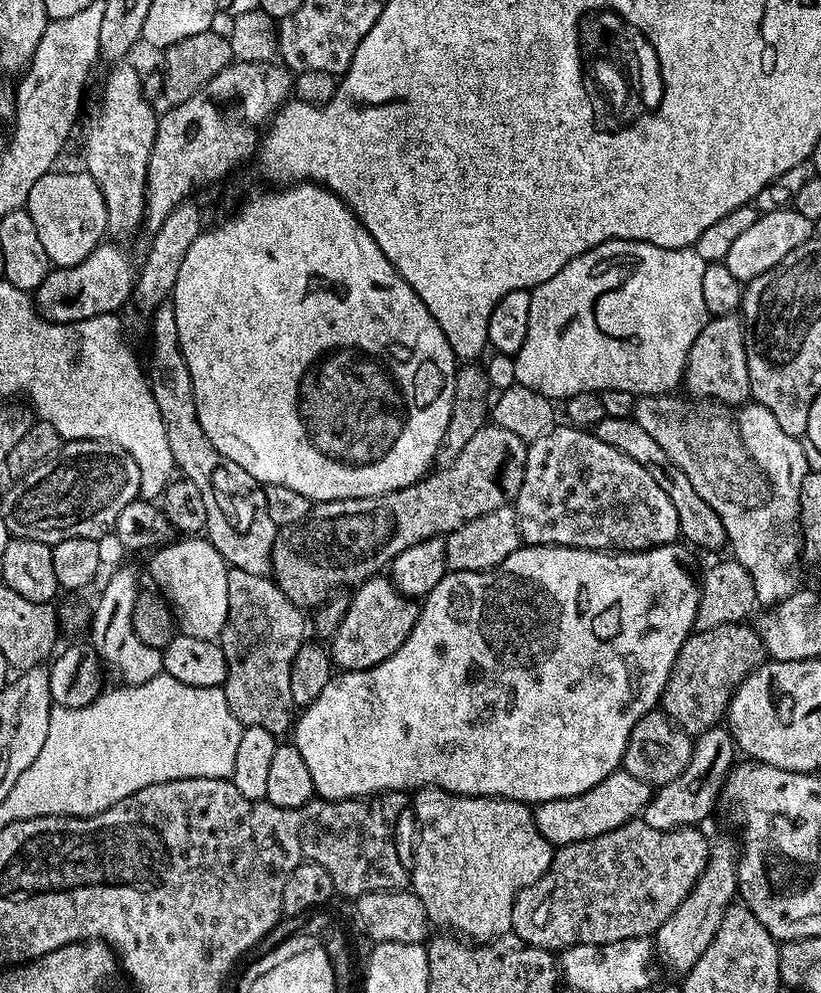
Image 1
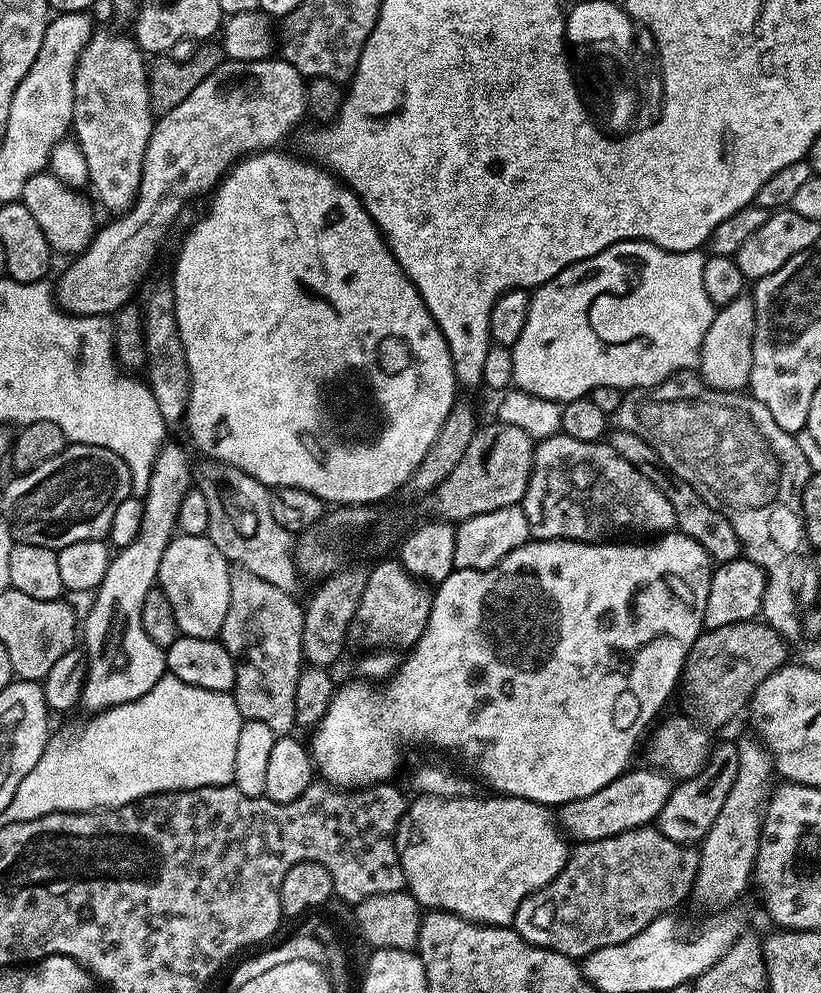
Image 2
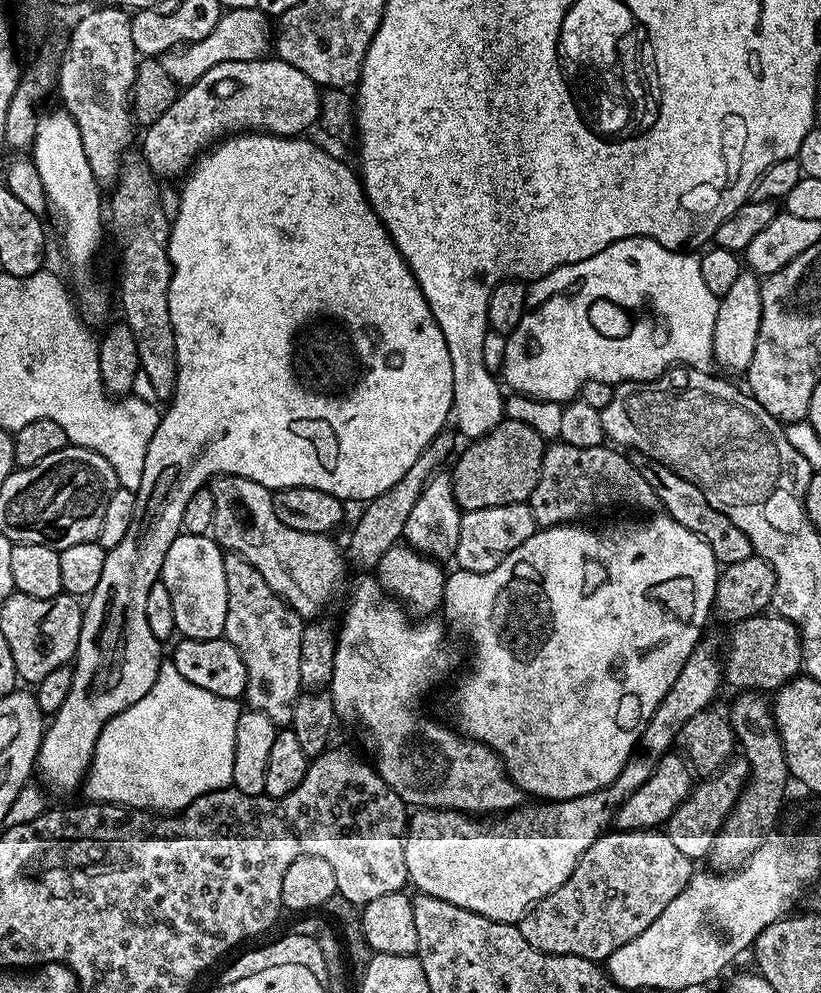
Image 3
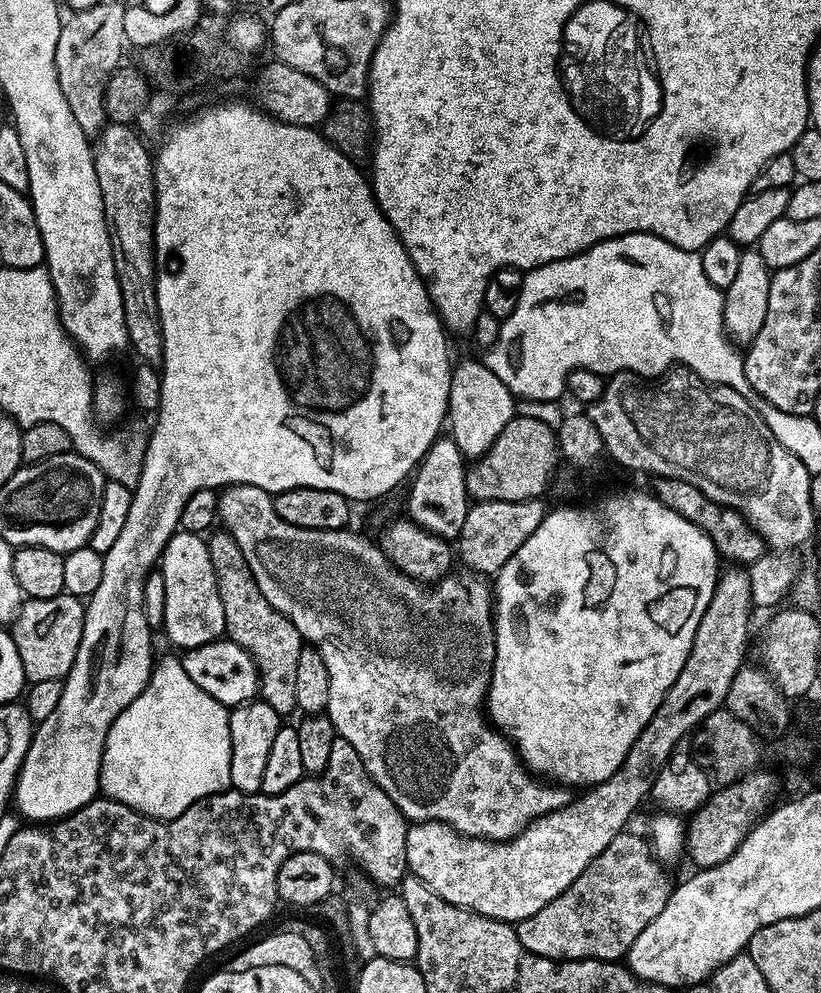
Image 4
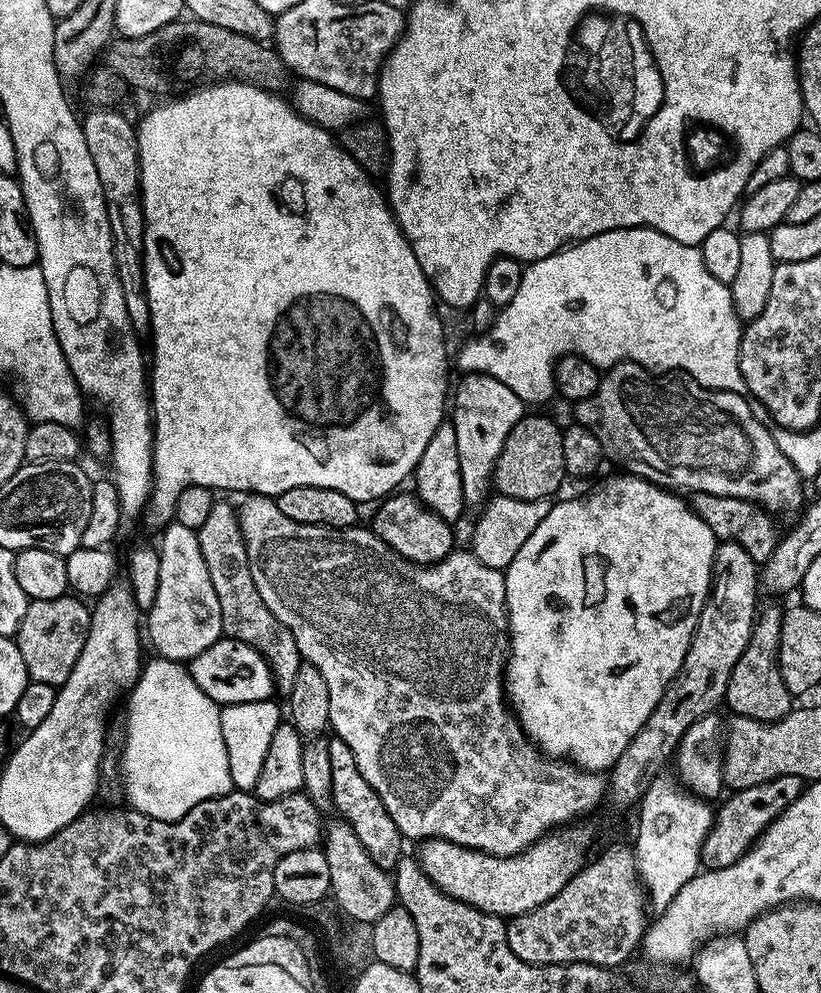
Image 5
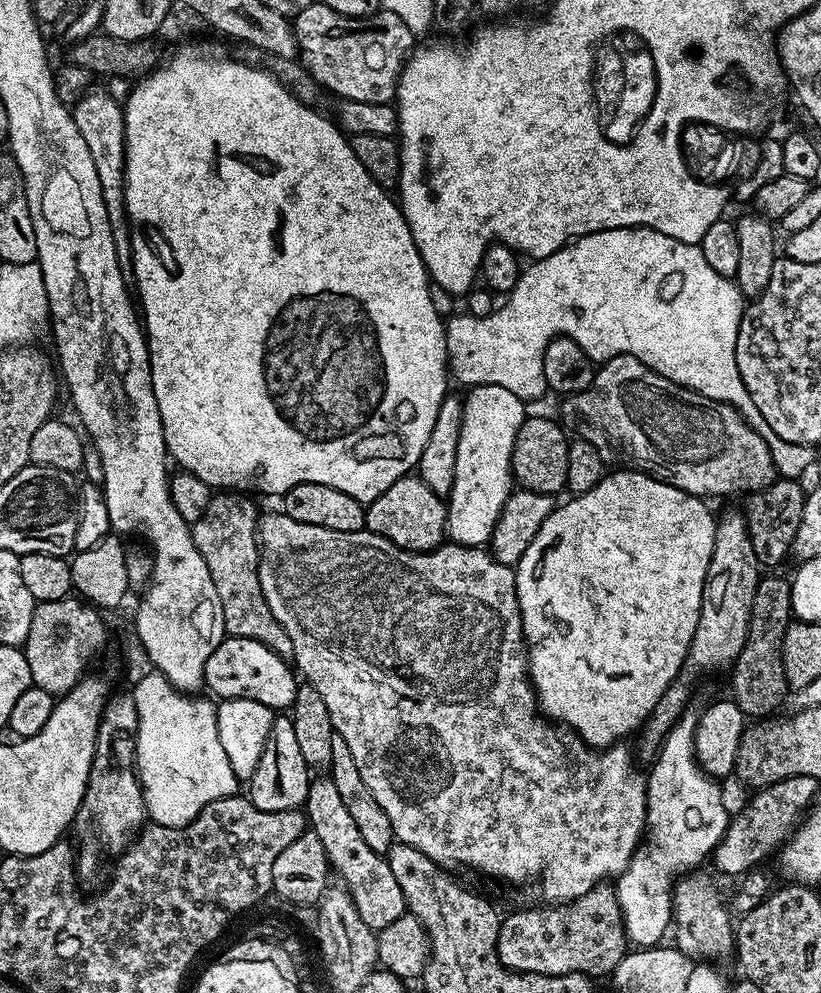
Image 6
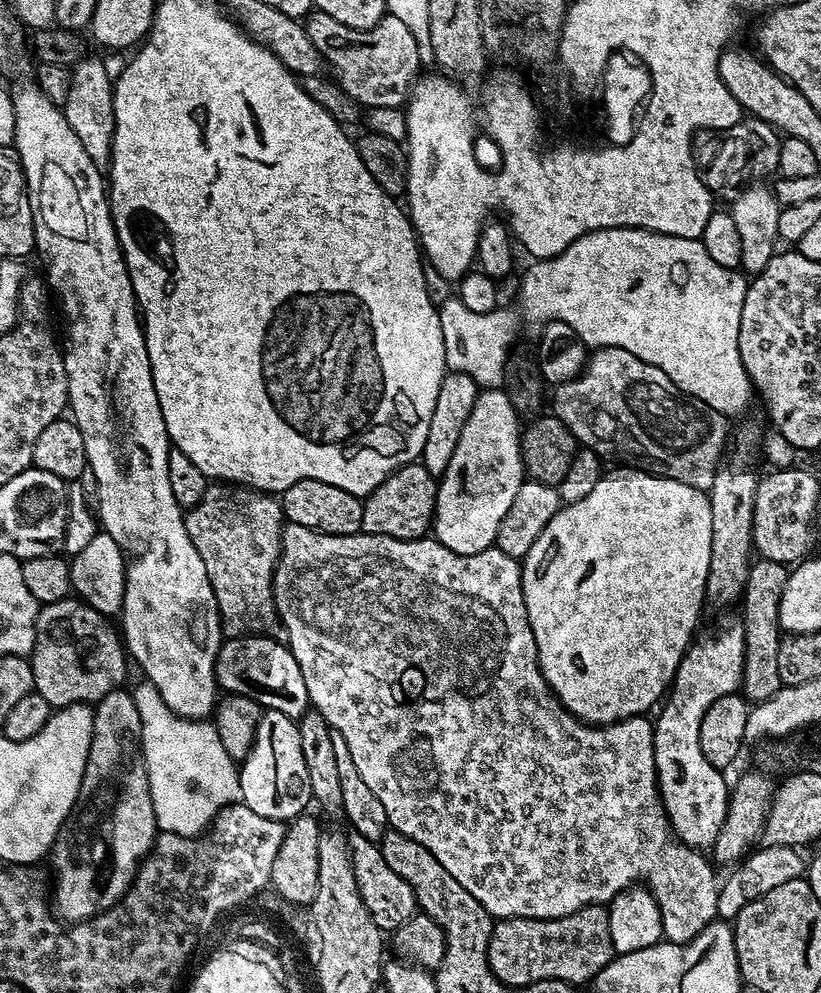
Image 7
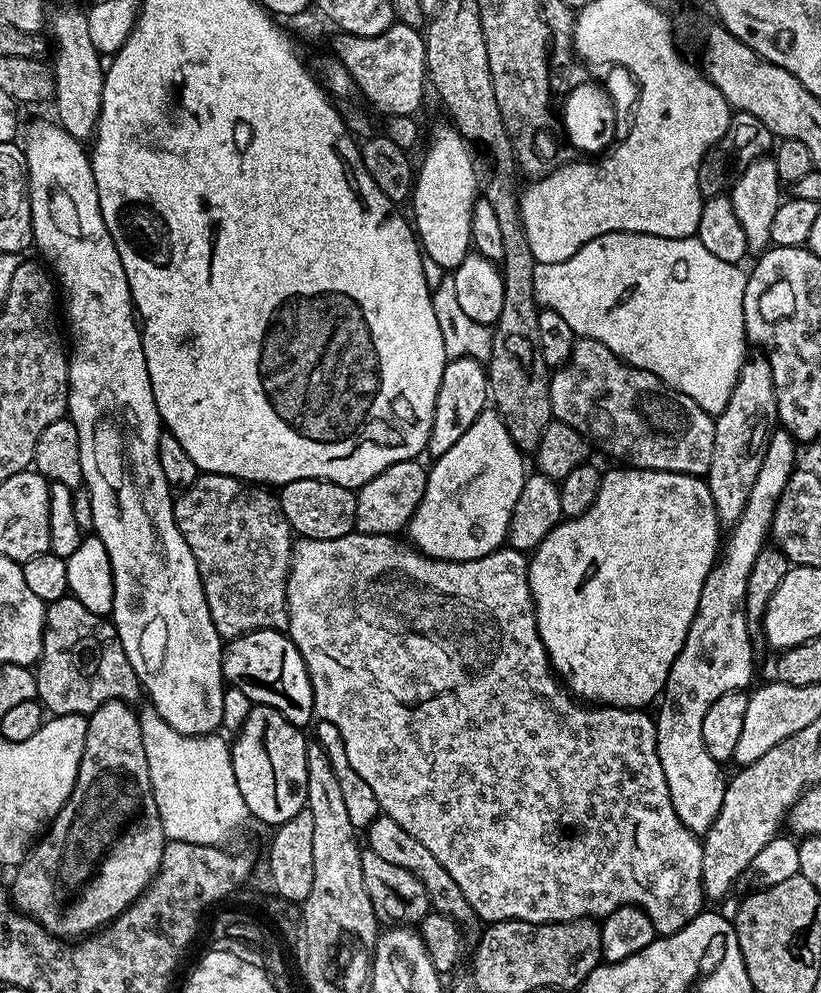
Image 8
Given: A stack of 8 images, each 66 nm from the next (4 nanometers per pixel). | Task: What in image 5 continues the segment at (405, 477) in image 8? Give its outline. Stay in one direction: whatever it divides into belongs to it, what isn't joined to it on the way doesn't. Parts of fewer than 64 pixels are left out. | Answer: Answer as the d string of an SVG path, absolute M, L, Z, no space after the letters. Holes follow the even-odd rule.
M392 494L379 505L380 508L372 516L370 527L375 536L380 536L386 546L390 546L402 558L406 558L415 564L437 564L445 560L453 552L452 528L453 525L447 520L438 518L428 509L419 496L409 494L400 496Z

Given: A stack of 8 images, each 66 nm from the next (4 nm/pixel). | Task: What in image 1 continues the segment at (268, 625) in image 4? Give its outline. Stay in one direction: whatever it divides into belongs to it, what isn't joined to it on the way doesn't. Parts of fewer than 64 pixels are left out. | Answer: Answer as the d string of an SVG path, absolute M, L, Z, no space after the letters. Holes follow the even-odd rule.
M229 567L226 578L226 626L222 626L218 643L226 654L226 682L222 685L230 714L244 728L262 726L281 734L293 727L297 711L294 697L290 695L290 666L294 654L305 643L305 613L268 576L250 574L250 570Z

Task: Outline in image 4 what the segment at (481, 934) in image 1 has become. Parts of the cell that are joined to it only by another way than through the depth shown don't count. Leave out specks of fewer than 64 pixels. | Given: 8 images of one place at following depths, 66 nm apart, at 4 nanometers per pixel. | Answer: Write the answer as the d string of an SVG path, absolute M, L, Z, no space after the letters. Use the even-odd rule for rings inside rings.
M728 566L716 578L716 589L710 598L710 606L706 606L706 614L702 614L702 622L698 622L698 630L694 634L694 642L690 654L686 658L686 666L682 666L682 674L674 678L674 686L666 690L658 710L654 710L654 718L646 722L642 734L630 746L622 766L606 782L589 787L581 800L569 799L567 806L532 820L524 831L511 840L479 840L477 836L461 836L448 824L437 820L421 820L413 823L406 834L406 862L411 875L417 876L438 898L450 902L459 908L468 908L483 916L495 920L504 920L510 925L530 918L542 910L558 894L562 894L614 842L614 838L629 827L628 819L632 811L651 793L656 776L664 769L675 748L681 747L684 735L688 731L703 724L705 718L714 714L714 710L724 707L724 699L730 690L730 682L738 674L745 663L744 651L748 648L748 615L754 612L750 598L750 578L747 571L740 566Z

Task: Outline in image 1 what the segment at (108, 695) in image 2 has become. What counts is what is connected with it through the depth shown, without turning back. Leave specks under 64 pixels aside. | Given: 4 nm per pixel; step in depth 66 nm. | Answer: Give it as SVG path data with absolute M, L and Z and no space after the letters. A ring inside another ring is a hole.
M120 568L108 580L108 585L100 592L100 601L96 604L96 613L90 616L92 637L90 643L99 654L107 671L117 676L119 683L124 686L150 682L150 678L164 672L163 651L153 646L144 645L134 632L131 616L134 614L136 595L142 584L136 581L136 572L132 568Z

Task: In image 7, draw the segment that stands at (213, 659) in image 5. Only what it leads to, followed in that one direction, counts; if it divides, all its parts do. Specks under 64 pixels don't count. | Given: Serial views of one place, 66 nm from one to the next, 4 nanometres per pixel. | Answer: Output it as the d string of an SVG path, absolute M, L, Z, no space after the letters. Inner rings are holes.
M245 634L225 639L216 656L216 682L225 693L244 695L261 709L278 710L294 721L299 721L310 708L306 682L302 682L302 670L298 670L294 654L287 643L270 636Z

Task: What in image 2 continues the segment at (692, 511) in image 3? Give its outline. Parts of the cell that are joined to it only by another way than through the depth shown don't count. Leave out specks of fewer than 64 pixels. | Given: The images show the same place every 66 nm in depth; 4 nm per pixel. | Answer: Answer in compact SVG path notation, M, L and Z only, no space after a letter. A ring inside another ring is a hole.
M616 428L611 436L610 443L613 450L622 454L622 458L626 458L626 462L630 462L630 466L634 466L639 472L646 474L646 478L650 478L650 482L654 482L654 486L658 486L658 490L662 490L663 496L670 501L670 506L674 510L676 528L679 532L694 538L694 542L698 542L698 546L702 546L706 550L709 560L716 564L725 564L731 560L741 559L742 549L738 542L738 534L734 534L734 526L730 526L728 519L718 510L711 508L700 497L698 490L694 490L694 486L690 486L690 482L678 478L678 474L670 471L666 462L662 462L662 458L658 458L658 450L654 450L654 446L650 446L650 442L642 439L637 432L627 432L621 428Z

